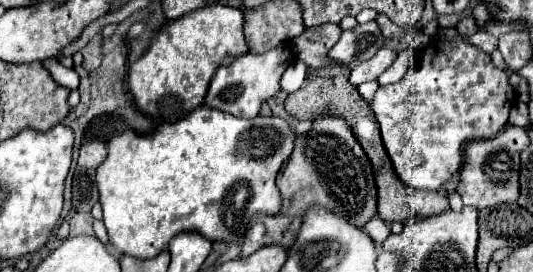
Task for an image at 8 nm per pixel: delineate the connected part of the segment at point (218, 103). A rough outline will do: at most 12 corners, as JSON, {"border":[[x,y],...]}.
{"border":[[286,45],[214,73],[204,105],[252,119],[280,91]]}

